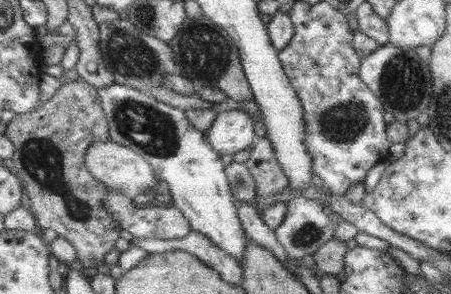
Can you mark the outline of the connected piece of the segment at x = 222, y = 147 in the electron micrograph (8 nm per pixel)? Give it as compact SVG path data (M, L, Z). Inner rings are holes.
M240 110L224 111L218 115L206 134L218 154L233 155L255 144L254 121Z

